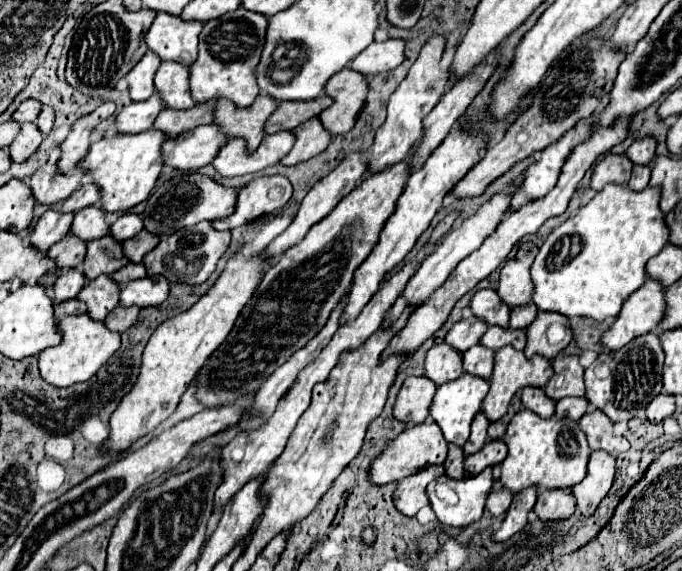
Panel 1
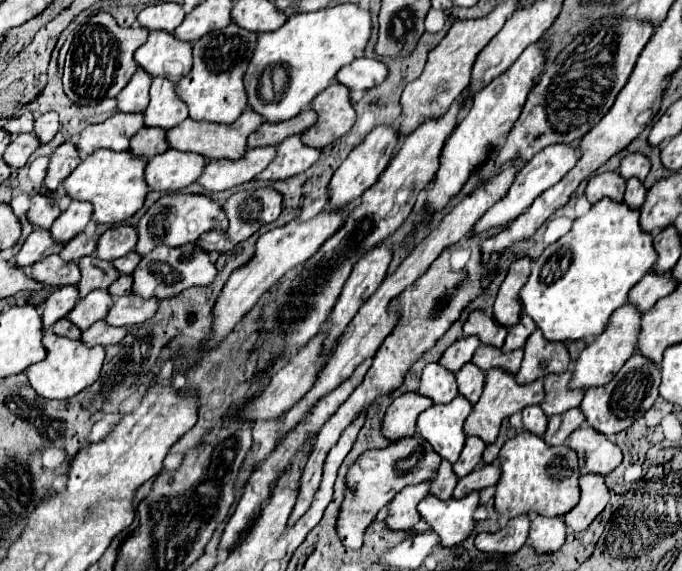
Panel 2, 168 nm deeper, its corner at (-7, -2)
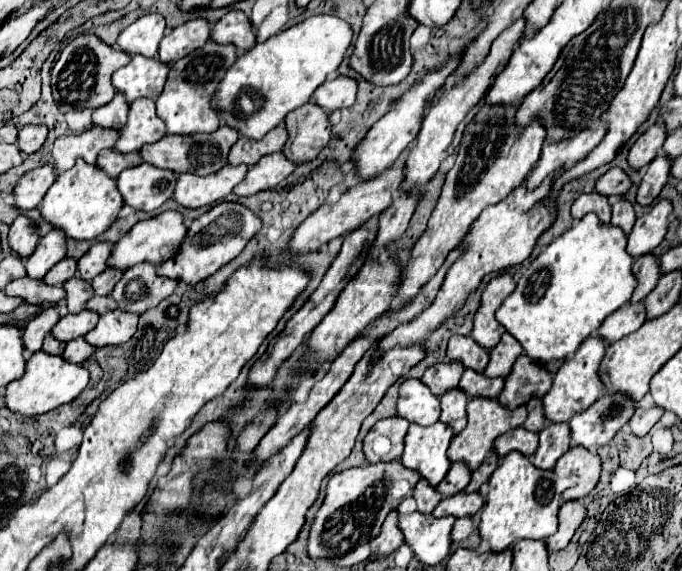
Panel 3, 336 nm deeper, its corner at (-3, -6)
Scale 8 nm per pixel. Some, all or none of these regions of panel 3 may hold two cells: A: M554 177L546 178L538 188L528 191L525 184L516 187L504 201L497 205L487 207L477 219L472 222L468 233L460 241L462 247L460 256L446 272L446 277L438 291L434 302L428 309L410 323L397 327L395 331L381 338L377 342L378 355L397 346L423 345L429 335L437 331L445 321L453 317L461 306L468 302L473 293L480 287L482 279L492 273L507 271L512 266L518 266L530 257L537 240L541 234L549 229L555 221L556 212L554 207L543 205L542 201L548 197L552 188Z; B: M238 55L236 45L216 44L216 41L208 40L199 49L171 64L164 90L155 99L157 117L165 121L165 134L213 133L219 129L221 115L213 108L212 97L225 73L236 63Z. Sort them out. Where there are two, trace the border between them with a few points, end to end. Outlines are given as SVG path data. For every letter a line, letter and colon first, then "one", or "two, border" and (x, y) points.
A: one
B: one

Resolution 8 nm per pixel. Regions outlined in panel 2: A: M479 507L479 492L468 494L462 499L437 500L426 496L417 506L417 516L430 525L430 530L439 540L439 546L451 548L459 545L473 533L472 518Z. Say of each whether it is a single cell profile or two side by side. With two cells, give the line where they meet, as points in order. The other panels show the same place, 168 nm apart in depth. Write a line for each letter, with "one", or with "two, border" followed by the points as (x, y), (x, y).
A: one

